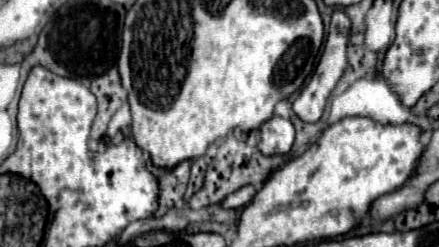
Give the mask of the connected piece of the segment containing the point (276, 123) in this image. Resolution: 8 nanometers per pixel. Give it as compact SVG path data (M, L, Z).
M274 115L256 129L256 143L264 155L286 155L294 143L294 127L290 119Z

